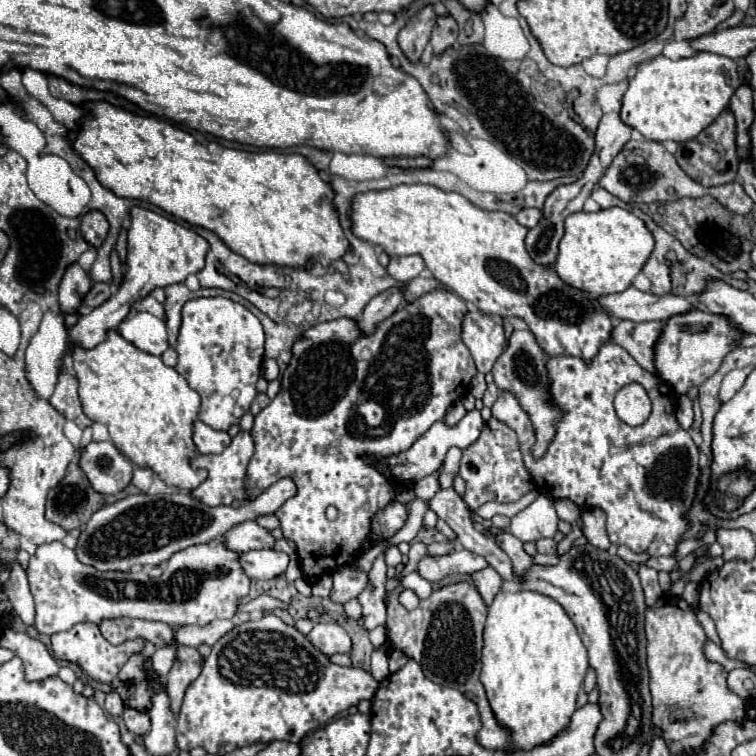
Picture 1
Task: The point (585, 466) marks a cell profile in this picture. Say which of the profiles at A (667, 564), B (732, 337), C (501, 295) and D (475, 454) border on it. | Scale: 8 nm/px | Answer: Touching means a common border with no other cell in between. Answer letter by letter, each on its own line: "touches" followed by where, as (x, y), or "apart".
A: touches (662, 555)
B: touches (666, 384)
C: touches (580, 356)
D: touches (519, 449)

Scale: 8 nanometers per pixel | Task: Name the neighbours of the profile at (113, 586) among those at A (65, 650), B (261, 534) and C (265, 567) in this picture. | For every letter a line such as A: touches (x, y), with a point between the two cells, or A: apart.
A: touches (76, 624)
B: touches (229, 548)
C: touches (241, 568)

